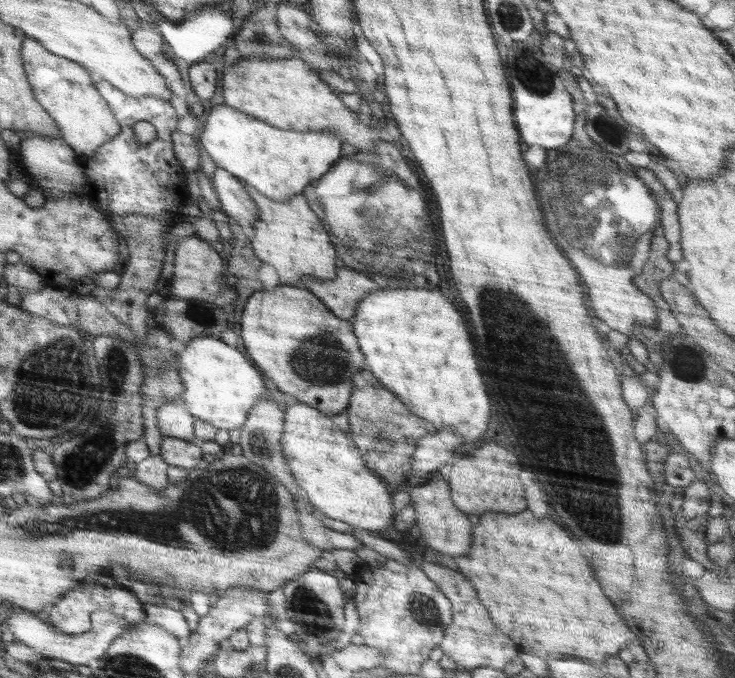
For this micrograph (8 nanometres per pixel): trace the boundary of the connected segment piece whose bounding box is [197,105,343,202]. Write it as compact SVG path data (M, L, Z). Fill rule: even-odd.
M226 105L207 106L207 110L209 115L197 138L204 146L204 150L217 167L225 169L272 200L282 202L303 193L306 186L328 173L330 166L342 158L343 142L328 129L291 133Z

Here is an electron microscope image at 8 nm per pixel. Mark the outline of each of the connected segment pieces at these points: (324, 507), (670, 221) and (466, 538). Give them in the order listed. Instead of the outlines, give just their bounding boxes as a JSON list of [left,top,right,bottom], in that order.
[[281,402,396,535],[634,167,683,261],[409,476,472,557]]

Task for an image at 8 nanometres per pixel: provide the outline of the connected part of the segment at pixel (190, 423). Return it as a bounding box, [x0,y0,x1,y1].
[157,398,197,442]

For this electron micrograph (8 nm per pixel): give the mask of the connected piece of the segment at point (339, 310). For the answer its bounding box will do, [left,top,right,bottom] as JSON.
[300,266,384,320]

